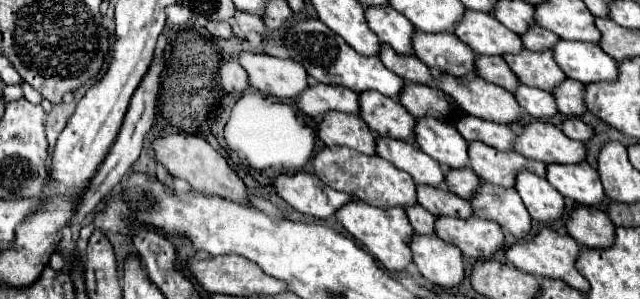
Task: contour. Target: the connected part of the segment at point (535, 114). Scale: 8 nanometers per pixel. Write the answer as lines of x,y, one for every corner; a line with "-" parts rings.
520,84
518,90
514,92
518,104
532,116
532,118
538,118
538,120
546,120
546,118
552,118
558,114
558,106
556,106
556,100
552,94
544,92
544,90
536,90
536,88
530,88
530,86
524,86

